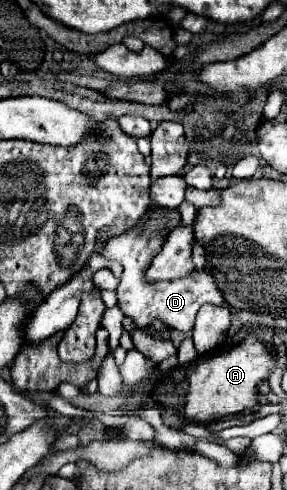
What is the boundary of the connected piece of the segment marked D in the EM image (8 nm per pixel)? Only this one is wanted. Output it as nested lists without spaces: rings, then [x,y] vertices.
[[[150,216],[150,220],[130,232],[130,234],[122,234],[112,238],[106,244],[104,256],[110,260],[118,260],[124,266],[124,274],[118,286],[118,300],[120,300],[120,310],[130,316],[134,320],[134,324],[138,328],[148,328],[154,320],[164,322],[170,330],[180,330],[180,332],[188,332],[194,326],[194,318],[196,312],[204,306],[204,304],[214,304],[214,306],[224,306],[224,296],[214,280],[214,276],[206,270],[198,270],[194,274],[190,274],[188,278],[180,278],[180,280],[156,280],[156,282],[148,282],[146,280],[146,270],[150,268],[154,256],[162,250],[162,244],[166,242],[168,230],[166,230],[166,220],[164,216]]]

